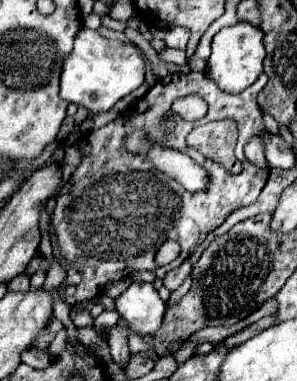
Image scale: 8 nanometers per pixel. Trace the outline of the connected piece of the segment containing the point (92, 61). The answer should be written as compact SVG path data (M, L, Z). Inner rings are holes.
M81 28L75 36L75 48L63 64L61 98L87 108L91 114L109 112L121 98L145 82L145 60L135 42L107 40L97 30Z

